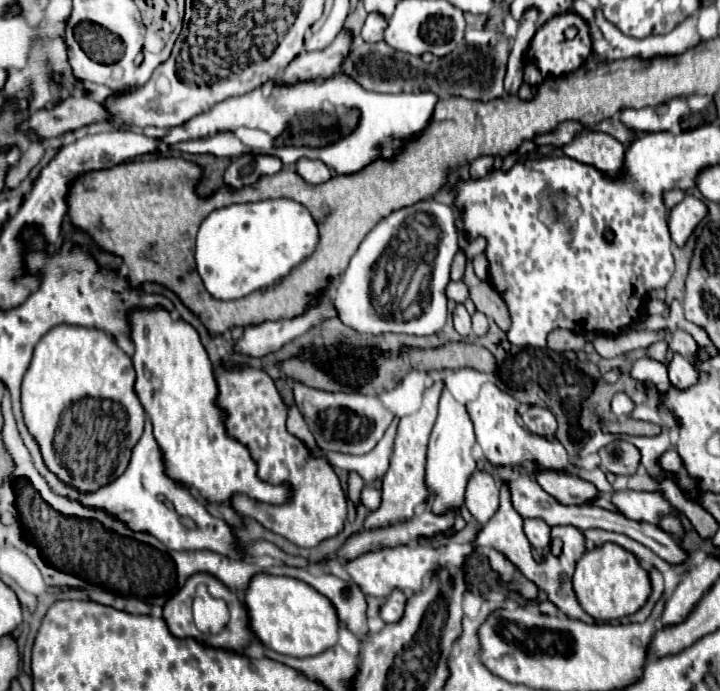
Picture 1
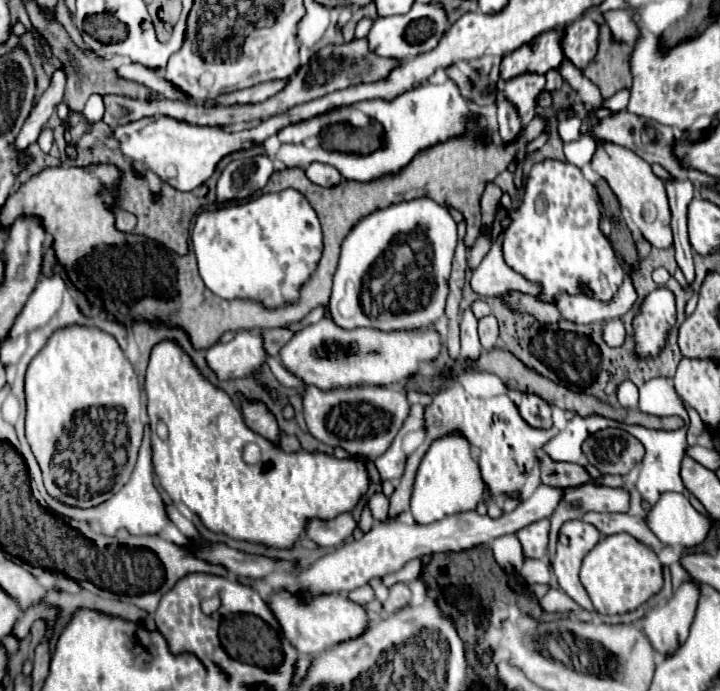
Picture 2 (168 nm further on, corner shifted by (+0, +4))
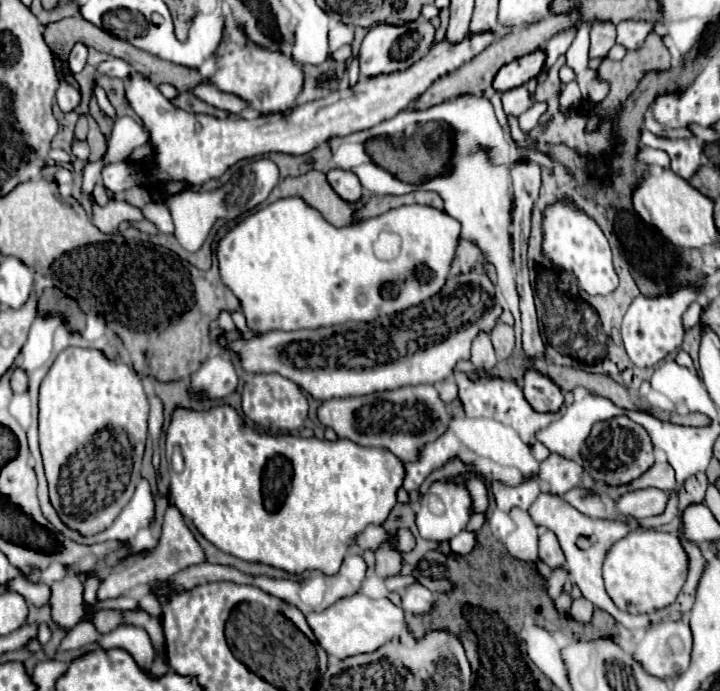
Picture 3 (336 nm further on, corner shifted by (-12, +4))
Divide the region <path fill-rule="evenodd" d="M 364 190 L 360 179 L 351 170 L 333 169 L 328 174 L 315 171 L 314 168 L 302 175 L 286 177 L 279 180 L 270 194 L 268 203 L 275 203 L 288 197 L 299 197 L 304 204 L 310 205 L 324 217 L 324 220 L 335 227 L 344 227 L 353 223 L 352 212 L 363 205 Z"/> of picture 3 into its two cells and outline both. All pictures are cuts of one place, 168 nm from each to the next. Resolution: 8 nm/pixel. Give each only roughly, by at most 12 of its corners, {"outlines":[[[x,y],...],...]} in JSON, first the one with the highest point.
{"outlines":[[[314,168],[279,180],[268,203],[299,197],[335,227],[363,205],[343,201]],[[333,169],[326,178],[343,201],[365,195],[351,170]]]}

